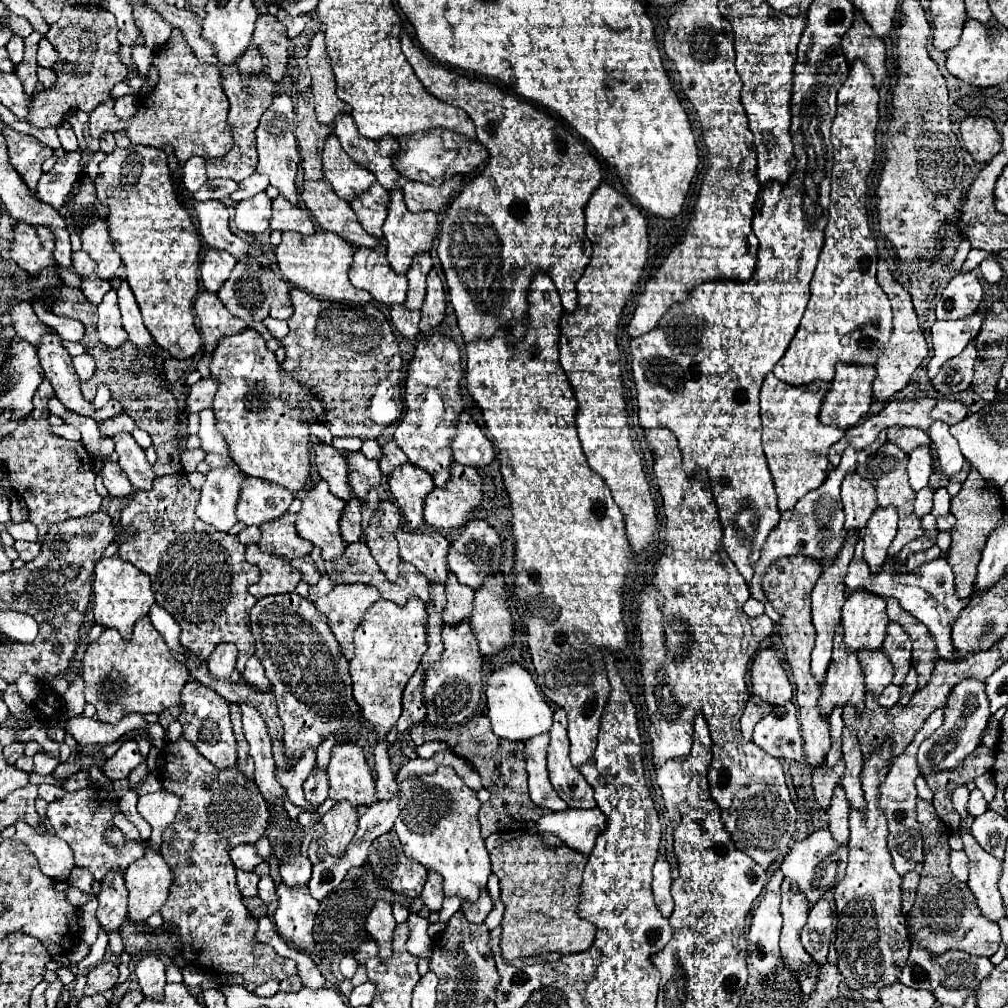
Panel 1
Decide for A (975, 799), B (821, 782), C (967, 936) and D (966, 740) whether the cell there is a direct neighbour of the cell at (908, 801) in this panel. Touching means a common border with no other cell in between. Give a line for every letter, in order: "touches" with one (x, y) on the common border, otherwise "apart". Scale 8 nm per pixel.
A: apart
B: apart
C: touches (919, 830)
D: touches (924, 740)

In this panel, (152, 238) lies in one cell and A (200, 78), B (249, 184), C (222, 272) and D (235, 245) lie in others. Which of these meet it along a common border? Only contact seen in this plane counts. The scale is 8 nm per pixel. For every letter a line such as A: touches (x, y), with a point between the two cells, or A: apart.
A: touches (146, 146)
B: apart
C: touches (198, 276)
D: touches (199, 234)

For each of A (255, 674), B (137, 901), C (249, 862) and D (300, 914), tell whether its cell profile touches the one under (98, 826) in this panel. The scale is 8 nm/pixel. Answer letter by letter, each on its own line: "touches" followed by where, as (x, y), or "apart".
A: apart
B: touches (135, 860)
C: apart
D: apart

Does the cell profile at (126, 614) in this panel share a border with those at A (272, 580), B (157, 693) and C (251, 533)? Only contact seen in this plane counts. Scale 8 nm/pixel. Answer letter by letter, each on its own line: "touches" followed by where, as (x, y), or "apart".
A: apart
B: touches (132, 629)
C: apart

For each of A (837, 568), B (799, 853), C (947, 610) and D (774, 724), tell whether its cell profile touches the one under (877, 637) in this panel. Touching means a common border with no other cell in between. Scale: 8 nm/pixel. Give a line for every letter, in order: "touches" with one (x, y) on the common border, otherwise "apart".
A: touches (841, 611)
B: apart
C: touches (870, 592)
D: apart

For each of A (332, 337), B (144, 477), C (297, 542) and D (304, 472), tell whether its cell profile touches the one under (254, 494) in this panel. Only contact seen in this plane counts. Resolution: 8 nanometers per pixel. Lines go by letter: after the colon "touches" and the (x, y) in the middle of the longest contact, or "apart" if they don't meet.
A: apart
B: apart
C: touches (274, 519)
D: touches (272, 482)

